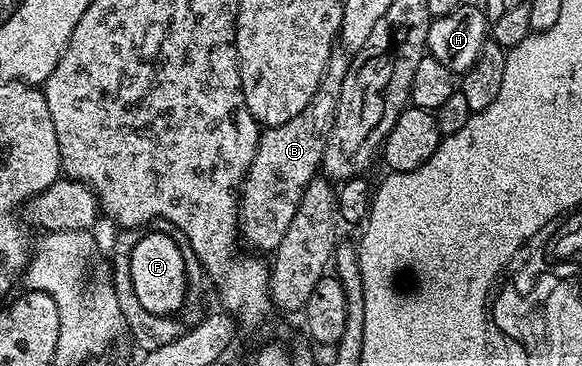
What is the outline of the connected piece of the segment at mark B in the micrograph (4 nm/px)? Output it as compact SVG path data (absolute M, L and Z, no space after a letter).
M336 48L331 51L325 72L321 76L321 84L317 84L317 92L313 92L313 100L293 116L293 120L285 120L280 126L266 127L259 135L257 152L253 164L247 169L241 187L241 205L239 207L239 232L242 241L247 241L252 251L273 252L277 244L281 244L281 236L289 228L297 208L301 204L301 196L307 185L320 173L323 164L323 153L329 140L329 132L333 128L333 120L337 112L337 100L341 100L341 84L345 84L345 72L349 72L351 58L348 51Z

